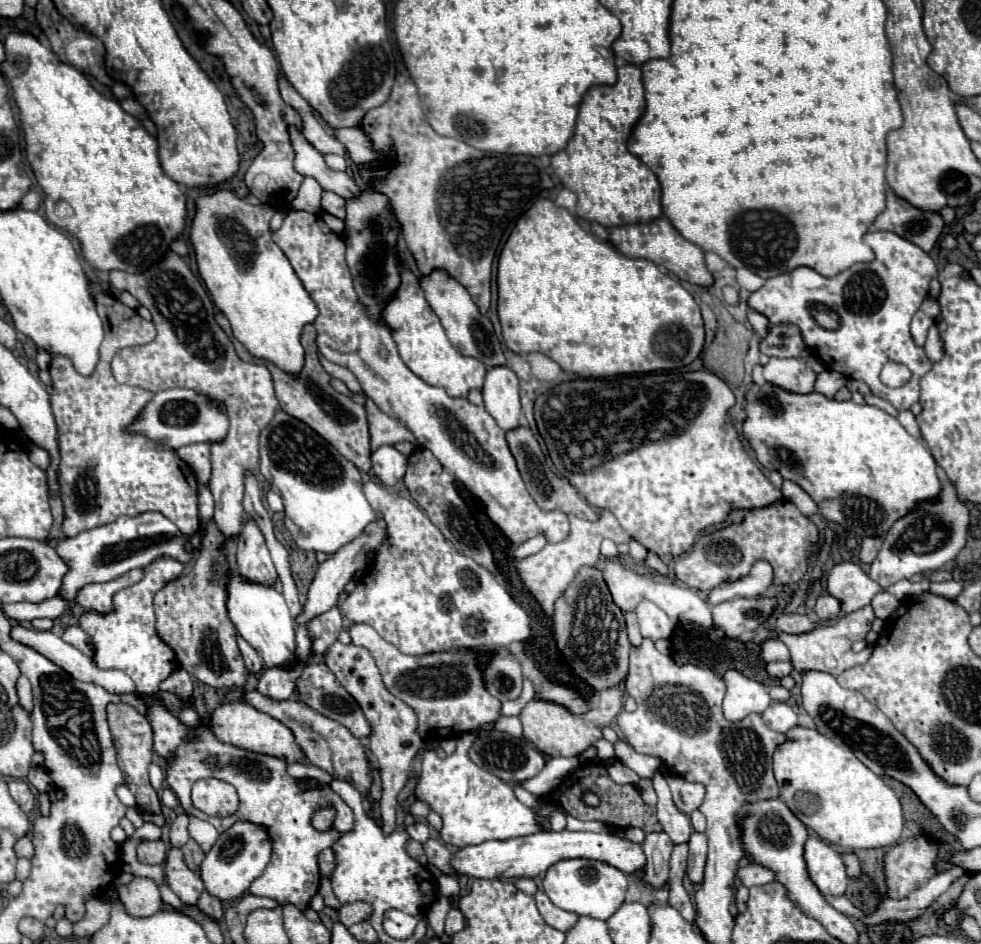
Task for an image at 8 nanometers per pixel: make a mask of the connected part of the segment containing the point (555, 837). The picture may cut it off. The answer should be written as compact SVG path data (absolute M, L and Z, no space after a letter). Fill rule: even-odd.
M538 831L534 835L526 835L522 839L506 839L506 841L486 841L474 847L462 847L452 853L450 865L458 875L478 877L478 879L516 879L516 877L538 877L550 865L562 859L596 859L604 861L622 873L634 873L644 867L644 853L640 845L622 839L614 833L574 833L574 831Z

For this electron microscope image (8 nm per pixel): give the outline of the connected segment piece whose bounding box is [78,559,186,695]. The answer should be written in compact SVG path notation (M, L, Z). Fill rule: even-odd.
M156 559L154 563L144 567L144 577L128 589L122 589L114 595L114 611L102 615L96 611L84 611L80 615L80 627L86 631L94 645L94 663L102 669L120 669L136 685L140 695L156 695L160 691L160 683L178 669L178 661L170 645L162 641L156 631L156 615L154 615L154 593L160 591L166 583L178 579L186 563L178 563L176 559Z

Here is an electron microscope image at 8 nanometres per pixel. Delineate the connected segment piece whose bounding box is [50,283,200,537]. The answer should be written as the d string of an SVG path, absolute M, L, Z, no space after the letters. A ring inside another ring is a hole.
M90 285L90 293L98 305L98 313L102 319L110 321L112 333L108 333L106 341L100 347L100 363L92 377L82 377L70 363L68 357L52 355L50 375L54 393L50 395L52 413L58 425L58 445L60 445L60 465L58 465L58 483L60 483L60 497L64 503L64 523L62 533L66 537L76 537L80 531L94 529L106 523L112 523L120 515L140 515L144 511L158 511L168 517L184 535L194 535L200 529L198 519L198 481L192 477L190 467L178 459L176 451L158 451L156 443L142 435L126 433L126 425L134 421L140 409L152 399L150 391L122 385L114 379L110 371L110 361L118 349L130 345L144 345L156 337L156 329L152 321L144 321L134 309L126 307L118 299L114 299L102 285Z

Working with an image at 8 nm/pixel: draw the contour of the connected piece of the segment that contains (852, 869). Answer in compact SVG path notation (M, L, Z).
M846 851L846 853L842 853L842 859L844 859L844 865L848 869L848 875L852 879L858 879L860 877L860 861L858 861L856 853L854 851Z

